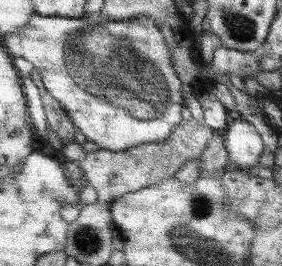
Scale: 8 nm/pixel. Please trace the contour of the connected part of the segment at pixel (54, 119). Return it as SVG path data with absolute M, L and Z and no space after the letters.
M32 67L32 72L30 72L27 77L38 90L40 102L42 102L43 108L45 109L45 116L47 117L46 124L48 128L56 134L56 138L63 144L73 142L75 128L72 126L64 110L60 108L60 105L54 101L48 92L46 92L40 78L40 72L34 70L34 67Z

